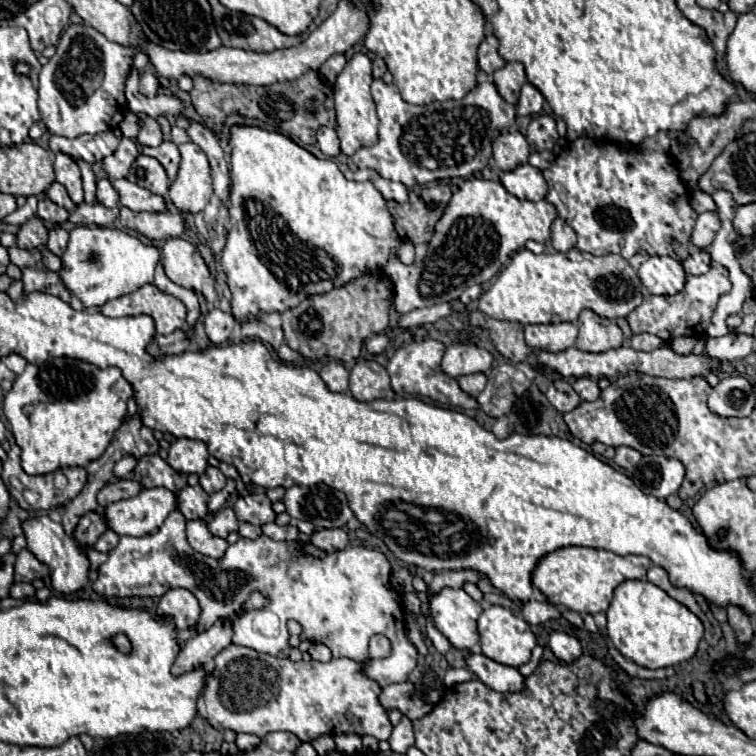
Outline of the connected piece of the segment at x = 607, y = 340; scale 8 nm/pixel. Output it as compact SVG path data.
M584 309L578 317L580 333L576 339L576 347L580 351L604 353L608 349L618 349L624 343L622 329L612 319L604 319L596 315L592 309Z

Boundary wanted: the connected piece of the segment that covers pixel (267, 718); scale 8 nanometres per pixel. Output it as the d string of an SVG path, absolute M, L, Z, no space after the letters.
M228 645L214 659L214 669L206 683L204 701L208 709L208 721L212 727L232 729L236 733L252 733L264 737L272 731L290 731L300 741L312 741L318 735L338 735L338 733L356 733L356 735L372 735L380 741L386 741L392 733L392 725L388 719L388 709L378 701L382 687L366 677L364 665L354 659L330 659L328 663L320 661L290 661L272 657L266 653L258 653L250 647Z

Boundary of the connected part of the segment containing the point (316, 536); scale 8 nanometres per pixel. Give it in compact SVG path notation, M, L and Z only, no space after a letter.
M322 529L312 533L312 545L324 551L340 551L348 543L348 535L342 529Z

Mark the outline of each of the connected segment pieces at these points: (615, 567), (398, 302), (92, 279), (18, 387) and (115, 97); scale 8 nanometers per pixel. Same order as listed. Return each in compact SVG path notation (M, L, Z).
M564 547L546 555L534 571L534 587L538 587L552 605L564 605L578 613L600 613L608 609L612 591L628 579L646 579L652 561L636 555L614 555L590 547Z
M466 179L456 189L446 205L446 213L434 225L434 235L428 243L428 253L422 265L404 265L396 255L386 263L386 273L394 281L394 307L400 313L452 301L464 289L486 283L498 275L512 253L524 247L528 239L546 243L550 225L556 219L556 209L548 201L520 201L510 195L500 181Z
M74 227L70 241L62 253L62 269L58 275L66 289L82 301L86 307L102 307L106 301L136 291L138 287L152 283L154 267L160 261L160 251L154 245L146 245L134 235L116 227Z
M66 357L50 359L42 365L28 363L4 399L4 415L10 423L16 445L22 449L22 469L28 475L44 475L60 467L88 465L90 461L98 459L110 445L116 429L122 425L130 397L132 385L122 377L118 367L98 369L90 363Z
M70 23L56 45L54 57L48 59L48 63L42 67L40 77L38 77L40 81L38 83L38 109L40 109L42 123L46 125L46 129L52 135L64 135L72 139L82 133L94 135L94 133L110 131L112 127L118 127L120 121L124 119L124 113L128 111L124 85L132 69L132 55L134 55L132 47L108 41L94 27L84 25L84 23Z

